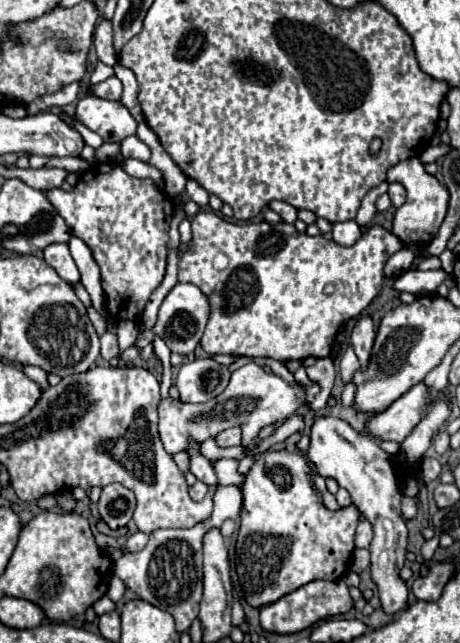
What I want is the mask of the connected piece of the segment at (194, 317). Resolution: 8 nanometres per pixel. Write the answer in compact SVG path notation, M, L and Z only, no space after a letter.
M176 284L160 306L156 326L148 334L142 334L142 338L146 338L146 342L152 342L152 336L158 334L172 352L184 356L188 352L194 352L194 348L198 346L208 318L210 318L210 302L206 294L202 294L202 290L198 290L198 286L194 284Z

